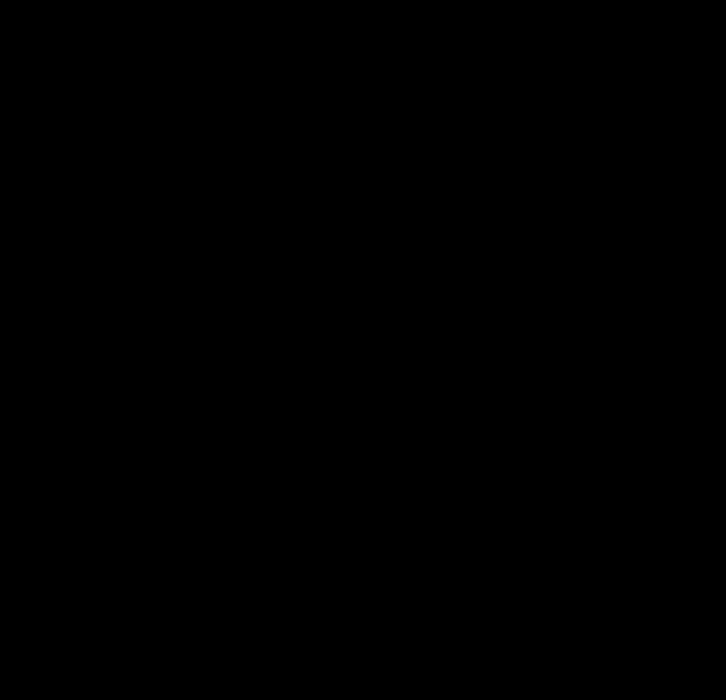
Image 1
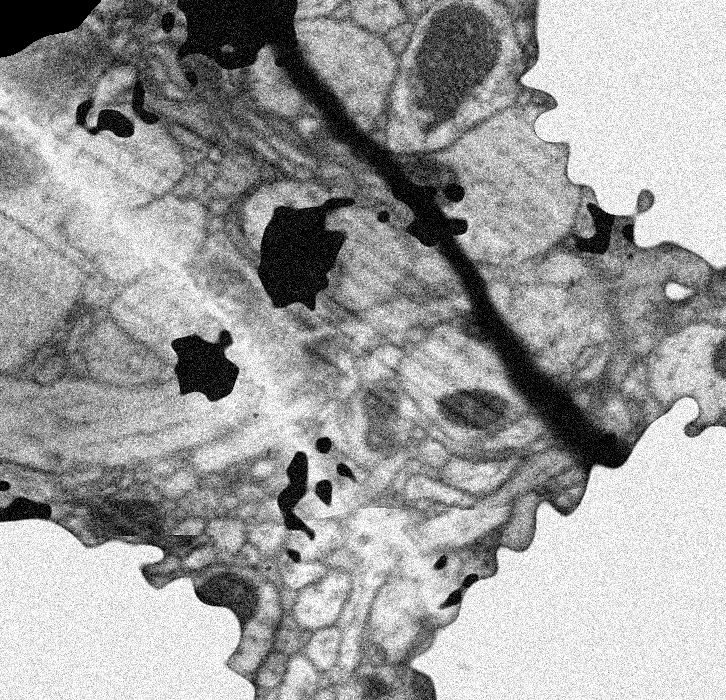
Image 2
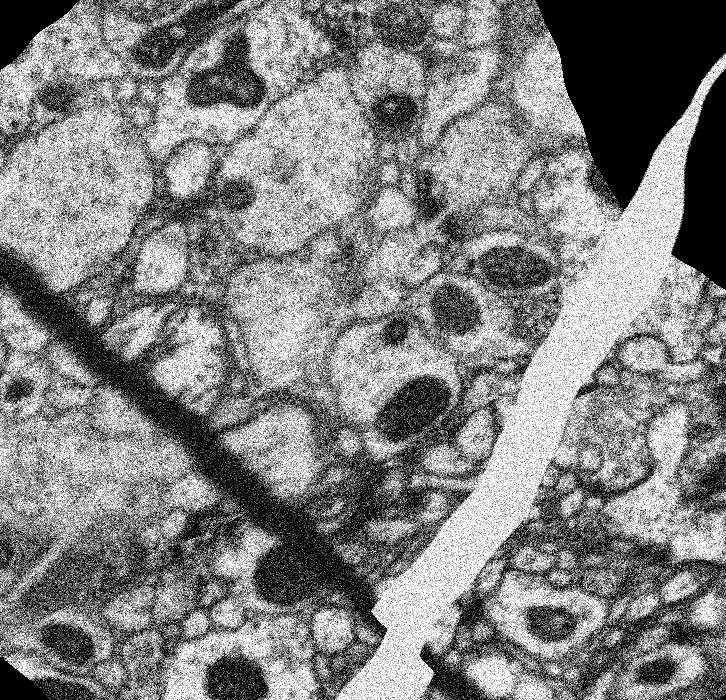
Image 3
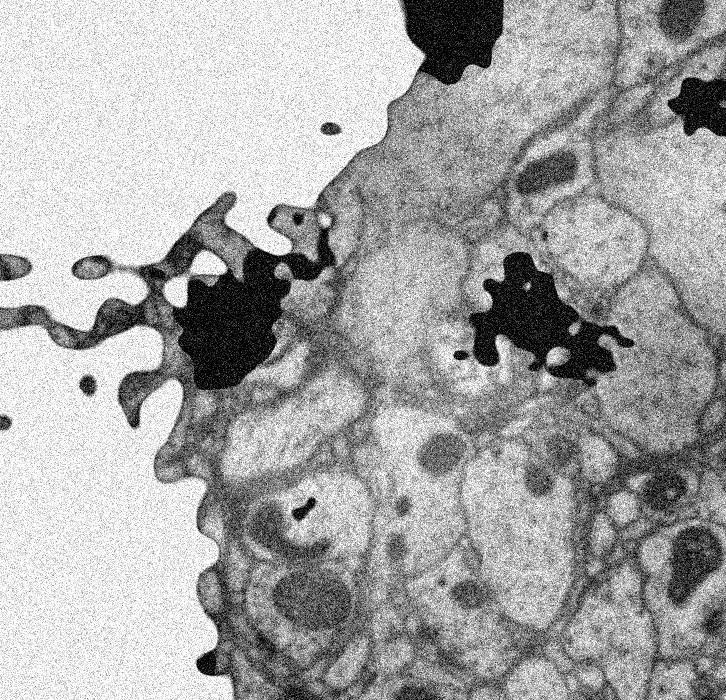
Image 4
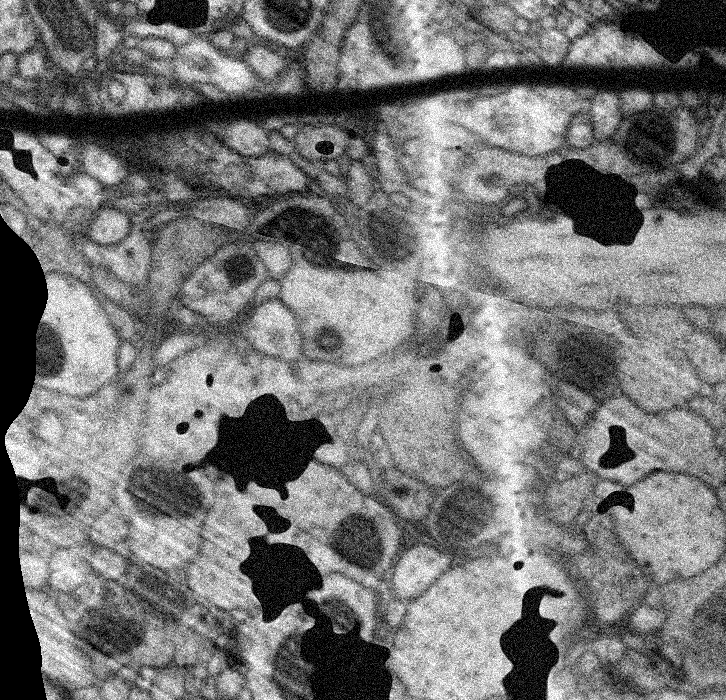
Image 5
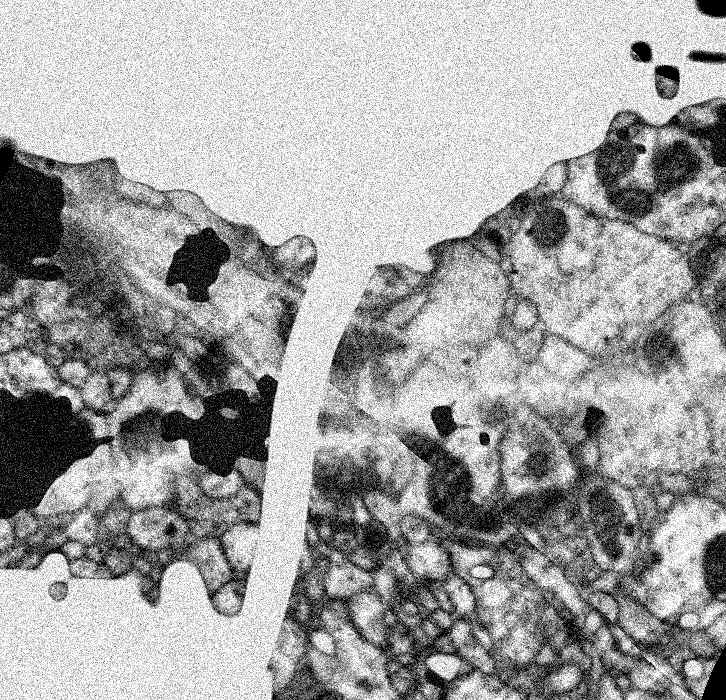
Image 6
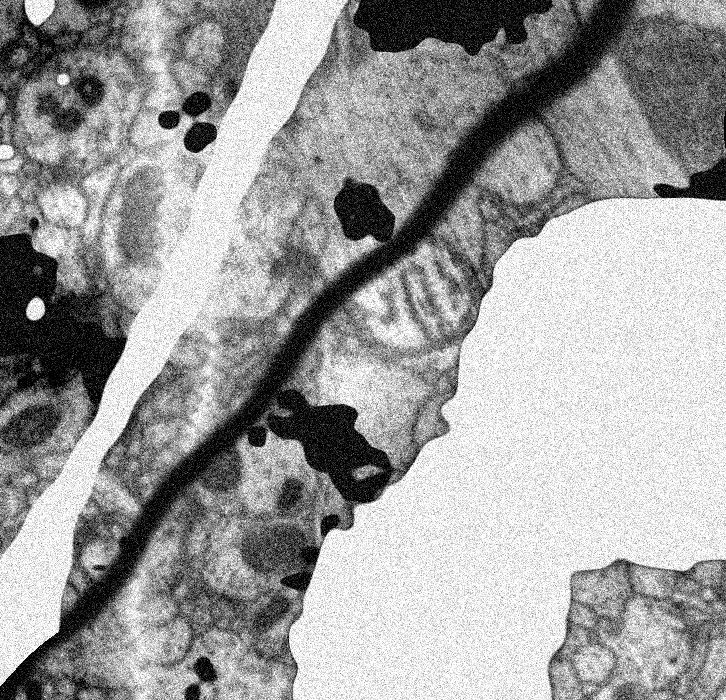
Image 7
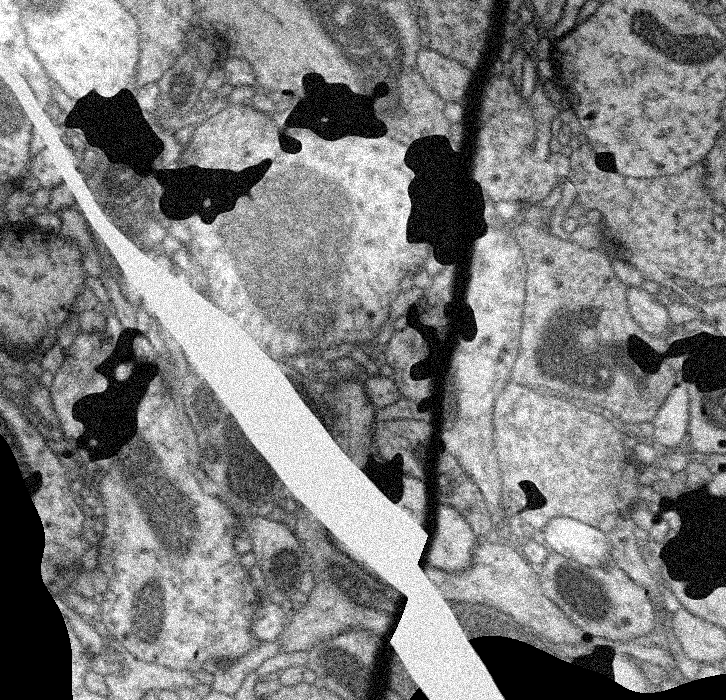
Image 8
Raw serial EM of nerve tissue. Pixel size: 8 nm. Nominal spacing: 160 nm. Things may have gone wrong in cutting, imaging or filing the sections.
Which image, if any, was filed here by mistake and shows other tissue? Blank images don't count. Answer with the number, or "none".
8

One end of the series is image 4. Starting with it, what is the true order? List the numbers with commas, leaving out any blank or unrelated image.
4, 7, 3, 6, 5, 2

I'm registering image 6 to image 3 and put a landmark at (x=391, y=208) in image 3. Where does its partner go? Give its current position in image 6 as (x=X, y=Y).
(x=583, y=374)

